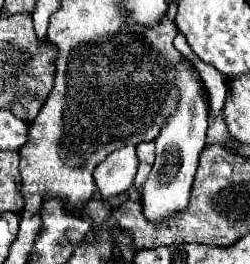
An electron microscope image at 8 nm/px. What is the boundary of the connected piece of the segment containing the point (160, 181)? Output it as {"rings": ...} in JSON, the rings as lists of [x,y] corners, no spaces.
{"rings":[[[185,58],[183,64],[177,64],[177,86],[181,90],[181,102],[177,104],[177,114],[169,118],[165,130],[155,140],[157,144],[157,160],[145,184],[139,190],[139,202],[143,204],[143,214],[149,222],[161,224],[169,218],[181,214],[189,204],[189,194],[195,178],[195,170],[199,166],[199,154],[205,148],[207,134],[207,102],[203,92],[203,82],[199,72],[191,66],[191,60]]]}

